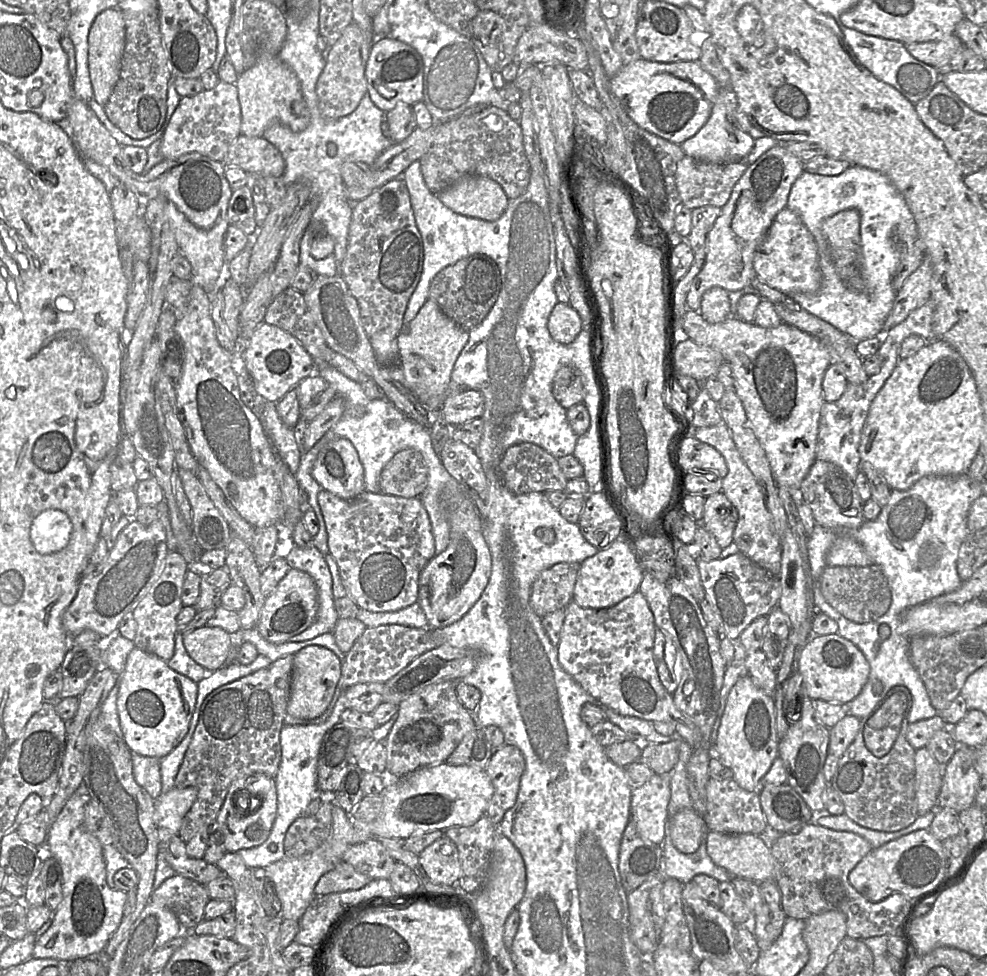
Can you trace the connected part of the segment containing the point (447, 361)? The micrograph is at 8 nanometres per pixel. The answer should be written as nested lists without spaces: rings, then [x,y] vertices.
[[[428,298],[413,320],[396,336],[399,365],[402,366],[408,388],[427,386],[432,392],[446,393],[454,364],[469,339],[466,330],[448,318],[438,304]]]

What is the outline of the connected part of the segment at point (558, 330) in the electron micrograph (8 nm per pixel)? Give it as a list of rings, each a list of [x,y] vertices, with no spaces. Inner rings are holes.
[[[558,302],[549,316],[547,328],[553,340],[567,345],[582,331],[583,323],[578,312],[569,303]]]

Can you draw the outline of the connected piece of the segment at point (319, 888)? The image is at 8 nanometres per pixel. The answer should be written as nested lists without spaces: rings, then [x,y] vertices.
[[[340,862],[334,869],[325,873],[314,888],[315,896],[359,890],[371,879],[357,871],[352,865]]]

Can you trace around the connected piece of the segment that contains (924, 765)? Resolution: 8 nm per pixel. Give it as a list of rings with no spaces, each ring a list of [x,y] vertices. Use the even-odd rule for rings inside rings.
[[[925,748],[915,752],[915,797],[918,816],[925,815],[938,805],[938,796],[943,784],[941,766]]]

